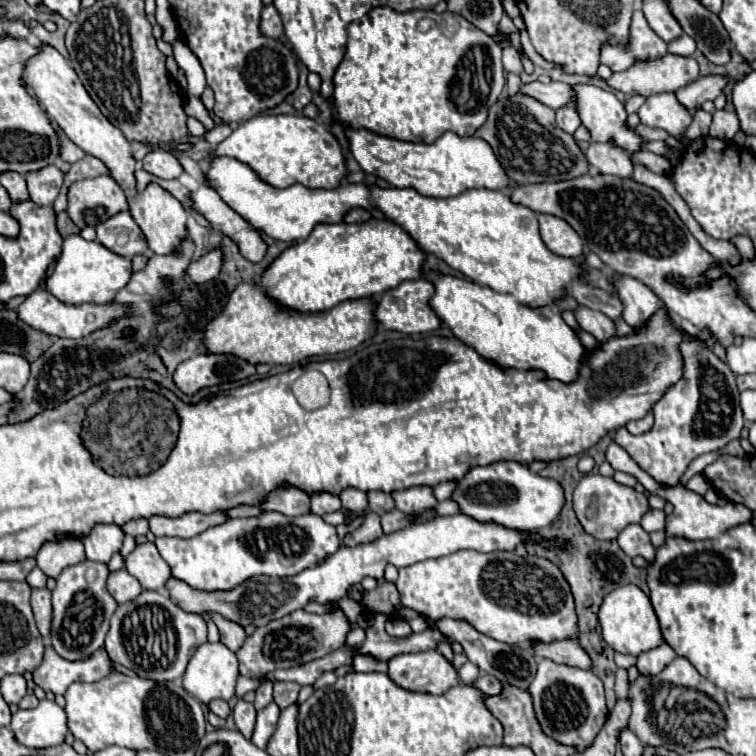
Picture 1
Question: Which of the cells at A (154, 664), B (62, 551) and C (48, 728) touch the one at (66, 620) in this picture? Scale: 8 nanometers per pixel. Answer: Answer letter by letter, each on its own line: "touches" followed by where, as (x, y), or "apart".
A: touches (109, 625)
B: touches (69, 565)
C: apart

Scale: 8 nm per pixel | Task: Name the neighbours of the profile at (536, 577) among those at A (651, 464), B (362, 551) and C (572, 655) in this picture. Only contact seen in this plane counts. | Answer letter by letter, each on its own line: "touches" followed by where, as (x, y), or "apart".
A: apart
B: touches (457, 551)
C: touches (553, 642)

